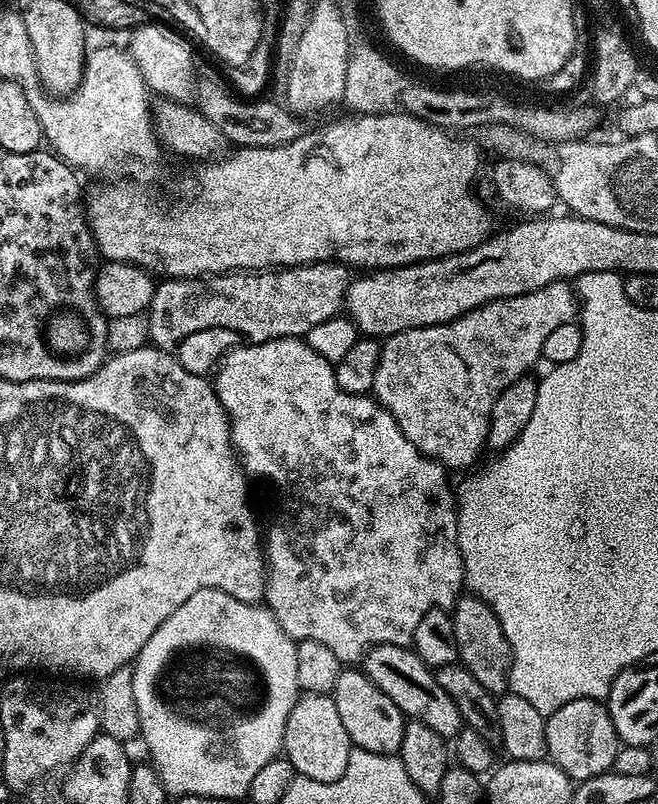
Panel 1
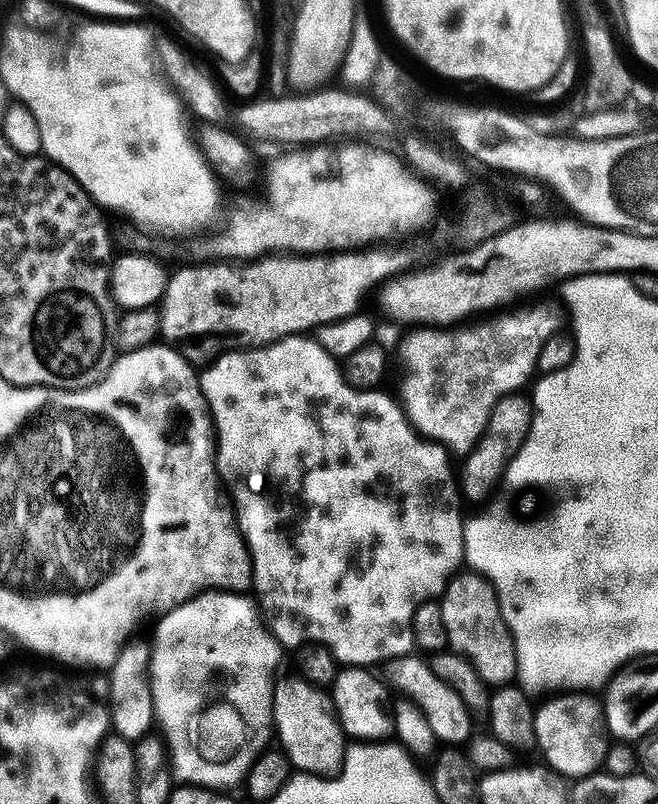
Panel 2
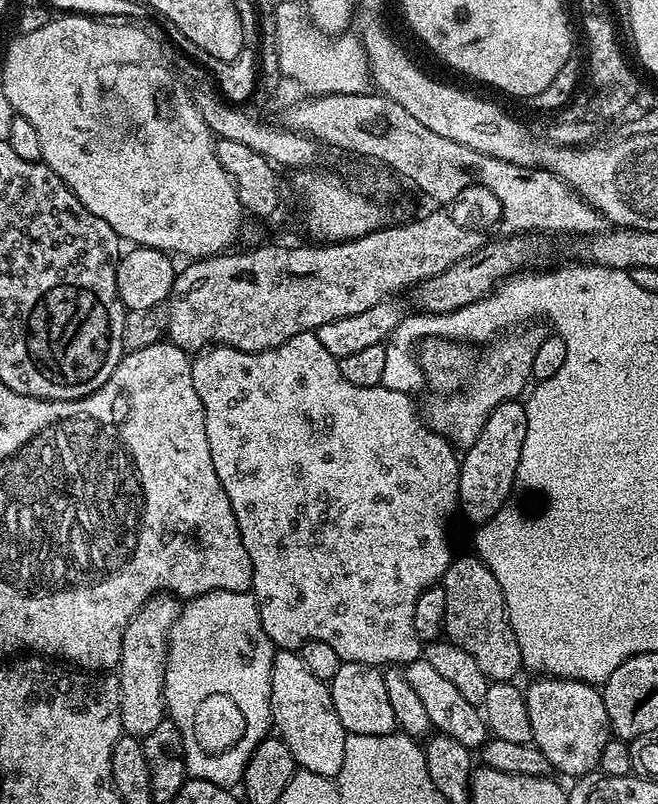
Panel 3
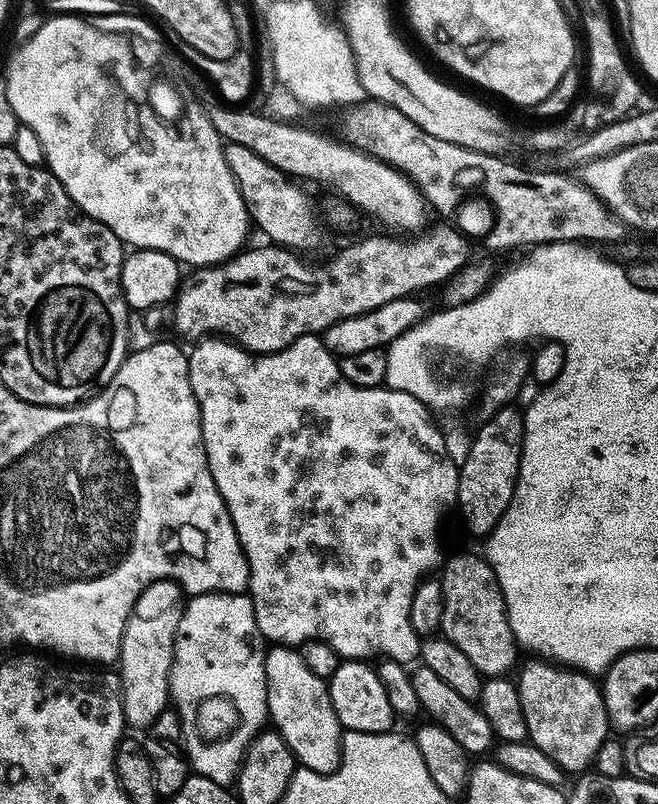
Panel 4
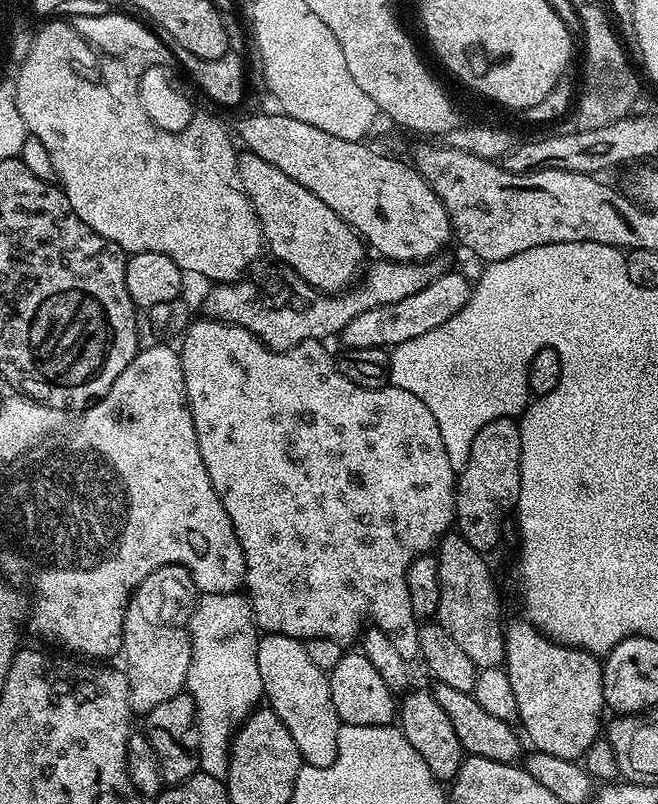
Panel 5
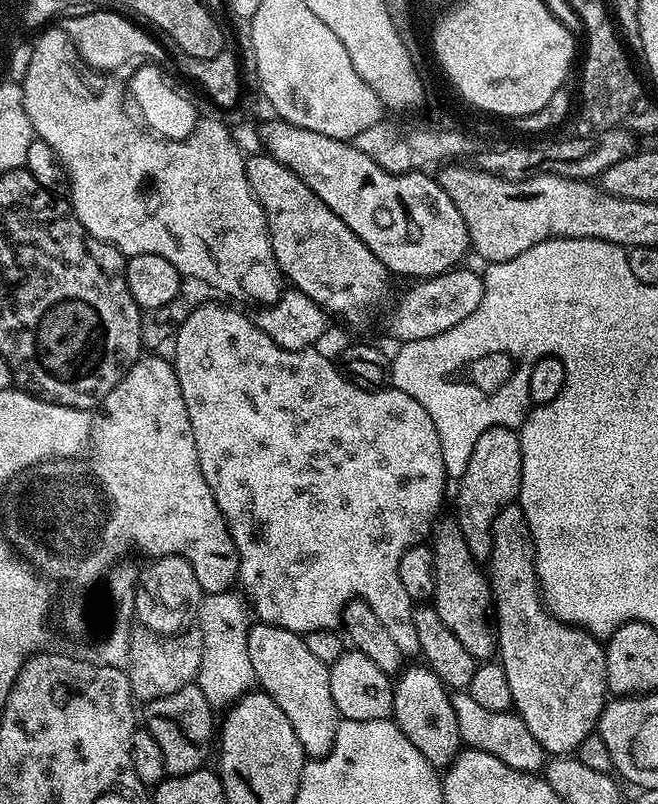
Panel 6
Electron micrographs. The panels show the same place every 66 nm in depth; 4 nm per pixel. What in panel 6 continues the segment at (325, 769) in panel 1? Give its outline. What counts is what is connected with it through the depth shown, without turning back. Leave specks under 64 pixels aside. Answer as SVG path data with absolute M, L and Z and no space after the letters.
M259 622L248 629L248 649L259 691L270 694L270 698L278 702L290 726L294 726L298 742L302 742L305 757L328 756L342 719L340 711L334 706L334 694L330 694L329 665L318 662L318 658L310 654L301 633Z

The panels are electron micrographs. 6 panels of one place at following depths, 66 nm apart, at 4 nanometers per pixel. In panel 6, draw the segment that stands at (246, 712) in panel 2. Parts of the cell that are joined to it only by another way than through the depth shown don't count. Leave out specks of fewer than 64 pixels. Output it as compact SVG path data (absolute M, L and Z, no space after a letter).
M239 591L210 592L203 597L198 615L198 630L202 634L202 666L196 671L195 683L200 685L202 694L206 694L213 709L227 709L240 696L253 691L256 675L254 666L250 666L249 627L250 605Z

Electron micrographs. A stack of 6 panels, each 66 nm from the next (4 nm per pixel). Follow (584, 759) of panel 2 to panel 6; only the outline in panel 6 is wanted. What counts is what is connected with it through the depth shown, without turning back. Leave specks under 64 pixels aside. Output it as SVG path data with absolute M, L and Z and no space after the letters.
M513 502L498 510L492 527L492 557L486 562L488 585L492 587L492 606L498 662L506 670L510 686L512 708L526 722L526 730L538 738L545 753L566 756L575 753L582 738L593 735L600 723L600 715L609 695L606 678L605 645L585 628L567 624L552 615L544 606L540 584L536 580L536 551L526 522L526 514L519 503Z

